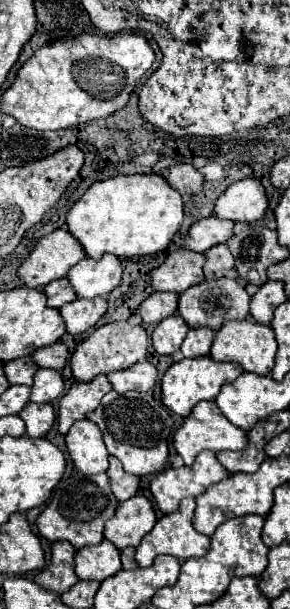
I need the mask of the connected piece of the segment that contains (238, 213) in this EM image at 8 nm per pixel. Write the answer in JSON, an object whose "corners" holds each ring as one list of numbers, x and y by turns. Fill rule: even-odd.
{"corners":[[249,177,227,187,227,191,215,203,215,215,221,219,233,219,251,223,265,217,269,199,265,187]]}

